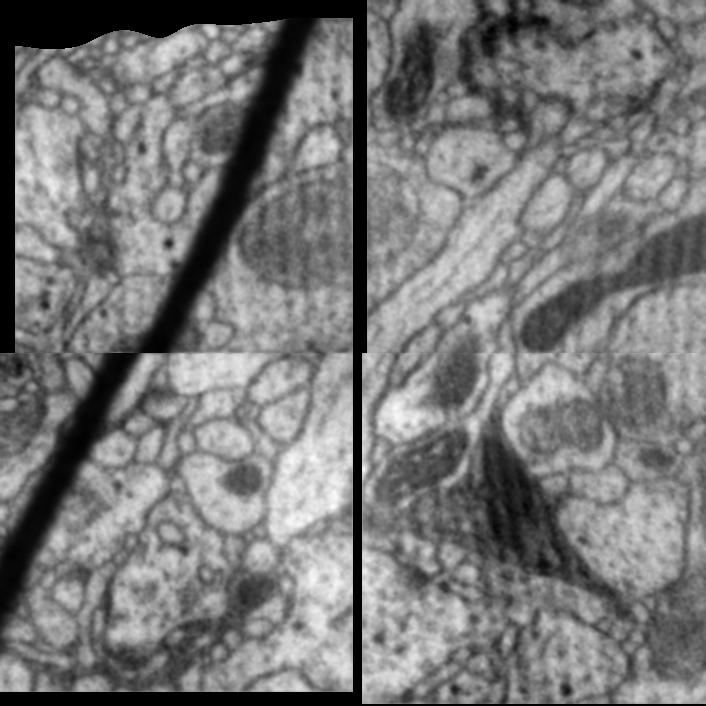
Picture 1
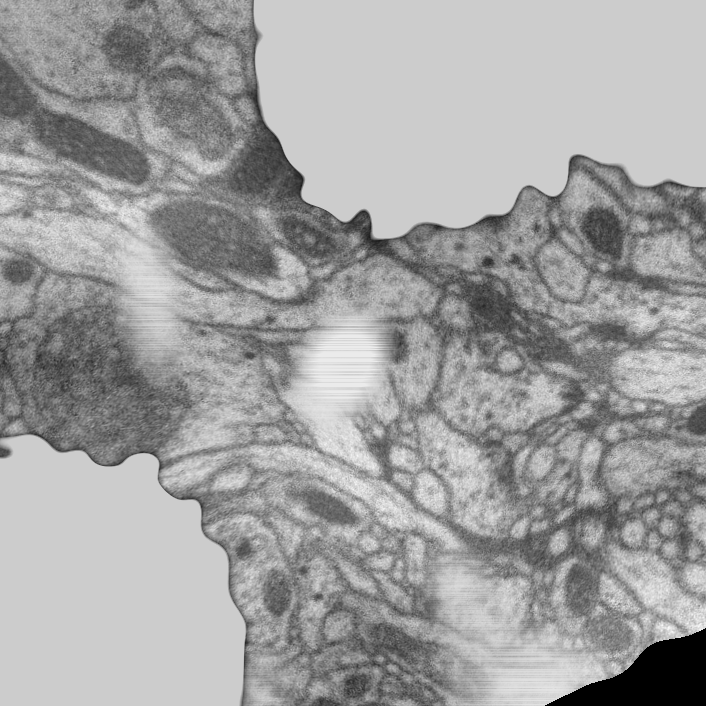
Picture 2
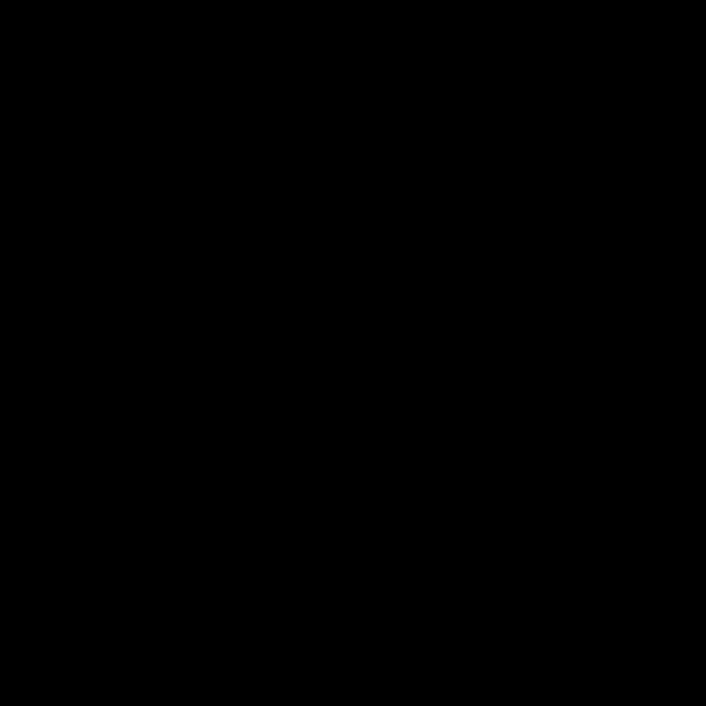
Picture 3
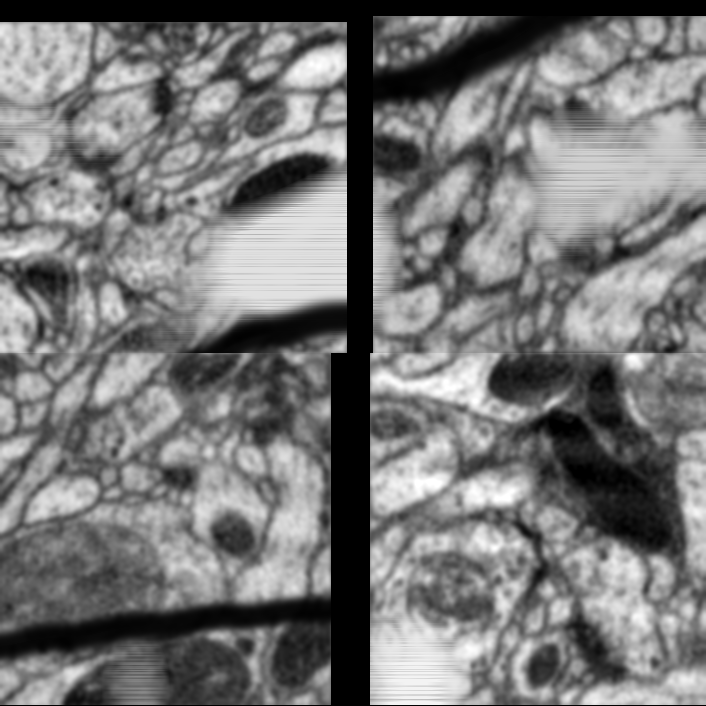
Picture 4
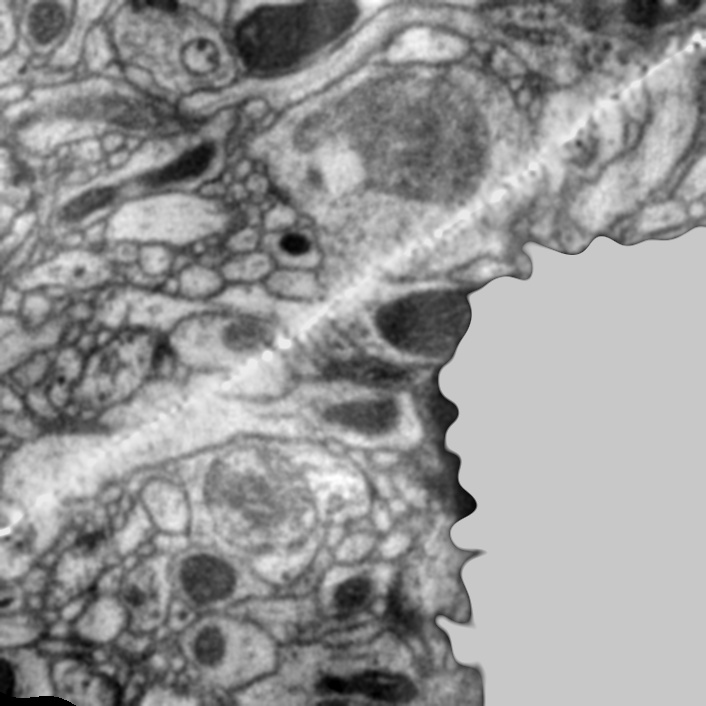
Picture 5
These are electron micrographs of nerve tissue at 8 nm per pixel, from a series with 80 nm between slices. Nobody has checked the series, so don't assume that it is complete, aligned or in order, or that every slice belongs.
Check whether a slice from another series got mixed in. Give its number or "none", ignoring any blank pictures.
none

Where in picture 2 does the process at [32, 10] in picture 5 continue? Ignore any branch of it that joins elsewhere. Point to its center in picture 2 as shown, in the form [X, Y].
[333, 699]

